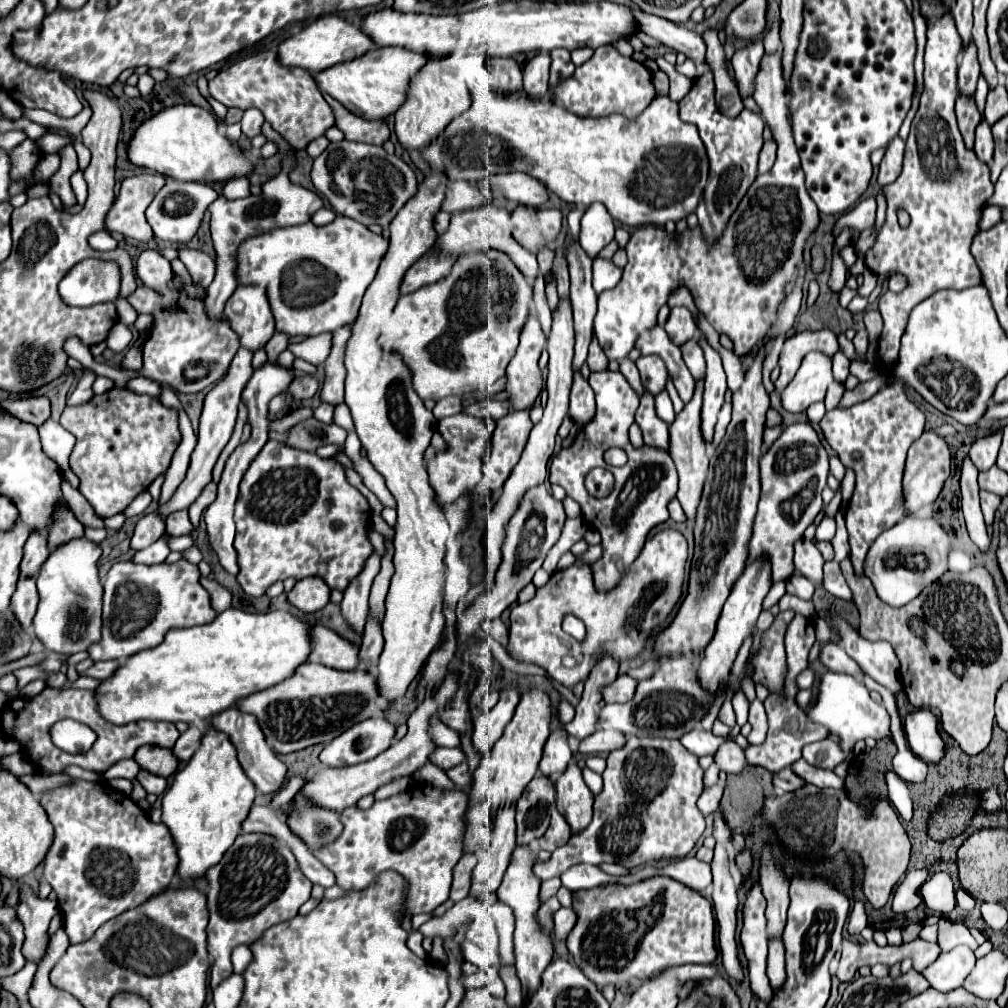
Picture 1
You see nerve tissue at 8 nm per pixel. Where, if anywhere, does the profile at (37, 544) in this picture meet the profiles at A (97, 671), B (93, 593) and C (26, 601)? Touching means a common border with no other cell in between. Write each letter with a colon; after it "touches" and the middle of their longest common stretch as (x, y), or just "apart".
A: apart
B: touches (44, 562)
C: touches (28, 576)

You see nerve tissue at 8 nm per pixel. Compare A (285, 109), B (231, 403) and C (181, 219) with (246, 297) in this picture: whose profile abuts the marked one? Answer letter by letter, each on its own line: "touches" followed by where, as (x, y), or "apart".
A: apart
B: touches (247, 347)
C: apart

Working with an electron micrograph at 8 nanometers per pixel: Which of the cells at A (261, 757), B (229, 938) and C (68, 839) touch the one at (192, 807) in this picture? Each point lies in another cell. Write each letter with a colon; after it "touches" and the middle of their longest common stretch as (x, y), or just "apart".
A: touches (236, 754)
B: touches (223, 854)
C: touches (176, 845)

